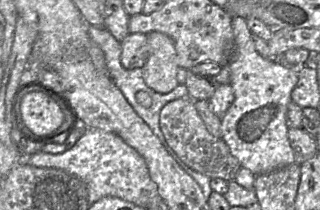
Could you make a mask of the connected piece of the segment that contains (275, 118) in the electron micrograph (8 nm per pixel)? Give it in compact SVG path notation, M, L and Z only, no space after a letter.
M232 17L234 52L227 63L234 101L222 117L222 139L241 167L255 175L264 174L295 163L288 139L287 106L298 82L298 69L291 69L259 53L252 41L252 32L243 17Z

